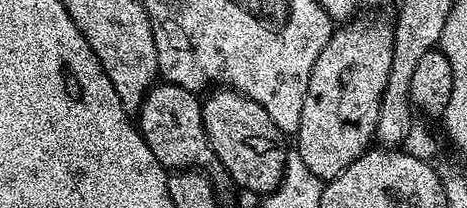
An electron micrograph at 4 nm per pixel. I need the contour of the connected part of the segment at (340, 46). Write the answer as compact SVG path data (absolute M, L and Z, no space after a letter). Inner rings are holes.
M363 20L340 24L332 32L329 43L317 55L317 63L313 63L305 107L301 107L297 150L305 166L324 183L341 175L345 167L372 148L382 93L393 67L392 26Z

